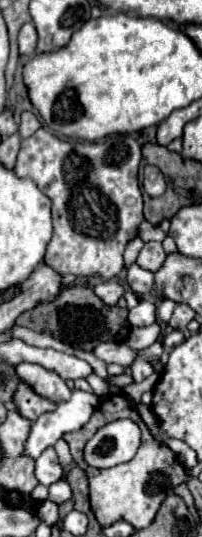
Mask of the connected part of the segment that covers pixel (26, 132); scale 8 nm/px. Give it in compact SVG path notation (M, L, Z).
M21 112L21 126L19 126L19 134L21 138L29 138L35 130L39 130L43 124L41 120L33 114L33 112Z

